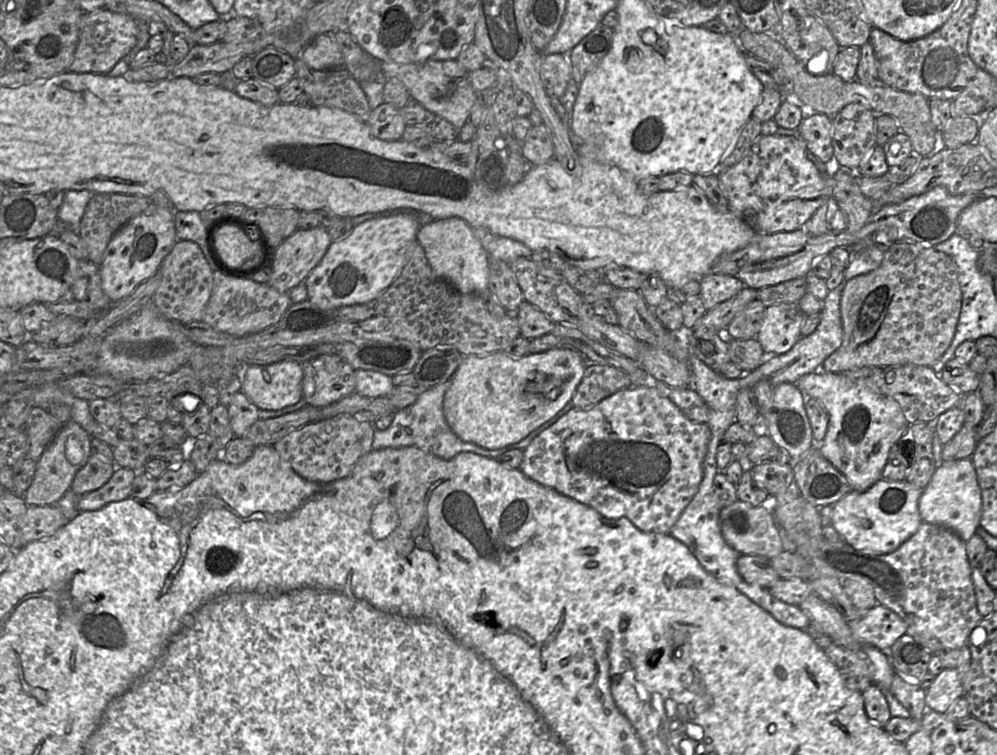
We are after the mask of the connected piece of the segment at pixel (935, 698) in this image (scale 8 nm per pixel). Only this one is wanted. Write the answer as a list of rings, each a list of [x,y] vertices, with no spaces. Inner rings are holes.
[[[944,669],[926,690],[925,701],[928,710],[944,713],[960,697],[963,697],[963,682],[957,669]]]

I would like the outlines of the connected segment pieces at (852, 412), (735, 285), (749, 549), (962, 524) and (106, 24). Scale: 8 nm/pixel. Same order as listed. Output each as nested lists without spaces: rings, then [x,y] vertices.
[[[814,371],[800,377],[797,386],[807,398],[818,400],[828,414],[828,429],[822,442],[816,443],[821,454],[847,478],[851,489],[864,492],[882,478],[891,447],[903,436],[909,424],[900,405],[891,397],[873,391],[862,381],[844,373]]]
[[[710,273],[700,280],[700,297],[706,310],[737,295],[745,287],[744,283],[721,273]]]
[[[737,500],[721,509],[719,524],[724,540],[739,554],[759,555],[772,559],[785,551],[769,504],[767,506],[751,506]]]
[[[970,458],[942,462],[935,470],[918,501],[923,522],[946,527],[967,542],[980,526],[981,490]]]
[[[107,8],[84,12],[80,22],[77,48],[68,70],[76,73],[108,74],[136,45],[138,35],[138,21],[131,15],[116,13]]]

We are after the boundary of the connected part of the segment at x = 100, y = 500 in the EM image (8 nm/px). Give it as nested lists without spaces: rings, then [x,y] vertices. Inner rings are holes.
[[[116,467],[108,482],[96,490],[81,495],[78,501],[79,512],[99,510],[108,504],[129,498],[137,472],[129,468]]]

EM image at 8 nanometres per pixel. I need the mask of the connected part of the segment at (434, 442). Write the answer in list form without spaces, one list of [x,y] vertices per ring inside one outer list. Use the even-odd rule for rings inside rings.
[[[450,380],[440,383],[419,394],[417,400],[411,406],[402,410],[397,410],[394,413],[393,420],[387,429],[374,430],[372,450],[380,451],[384,449],[415,447],[443,459],[451,459],[460,453],[473,453],[496,460],[508,450],[518,449],[524,451],[524,449],[528,447],[532,440],[535,439],[541,432],[553,425],[567,412],[574,409],[574,406],[571,403],[568,403],[553,418],[531,432],[523,440],[502,448],[487,449],[460,439],[447,424],[443,414],[443,403],[445,394],[449,387]]]

